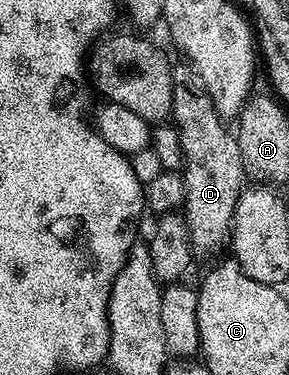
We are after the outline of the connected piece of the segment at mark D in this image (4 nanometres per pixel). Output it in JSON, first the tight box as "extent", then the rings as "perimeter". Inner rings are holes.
{"extent":[171,70,246,256],"perimeter":[[[177,70],[172,85],[171,122],[180,133],[184,162],[182,174],[186,197],[182,214],[190,233],[192,250],[197,256],[216,255],[229,246],[232,222],[240,195],[246,186],[243,159],[237,136],[224,128],[225,120],[217,113],[211,97],[191,70]]]}

